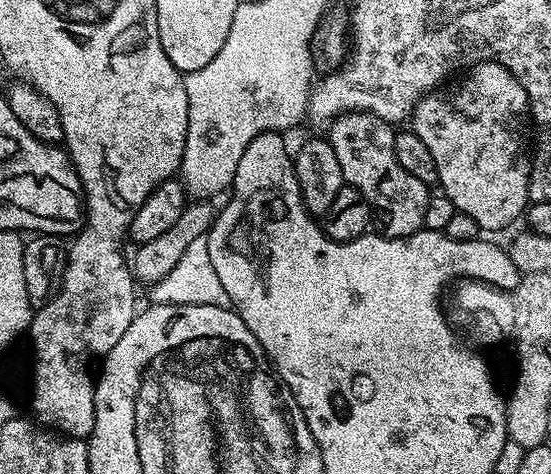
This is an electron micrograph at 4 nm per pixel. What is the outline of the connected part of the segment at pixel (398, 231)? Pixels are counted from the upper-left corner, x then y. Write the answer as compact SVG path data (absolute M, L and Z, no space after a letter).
M345 112L328 128L328 139L332 150L336 150L343 181L367 200L373 219L382 223L381 231L385 235L401 238L423 231L424 209L432 192L420 178L412 178L412 174L396 162L394 134L395 129L387 121L370 112Z

